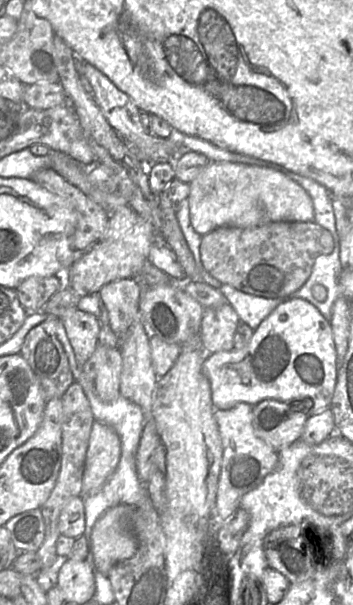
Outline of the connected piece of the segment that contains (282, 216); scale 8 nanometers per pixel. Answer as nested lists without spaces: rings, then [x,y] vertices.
[[[211,161],[189,183],[187,198],[193,229],[204,236],[216,228],[254,227],[270,221],[312,222],[314,208],[306,190],[282,171],[243,163]]]

